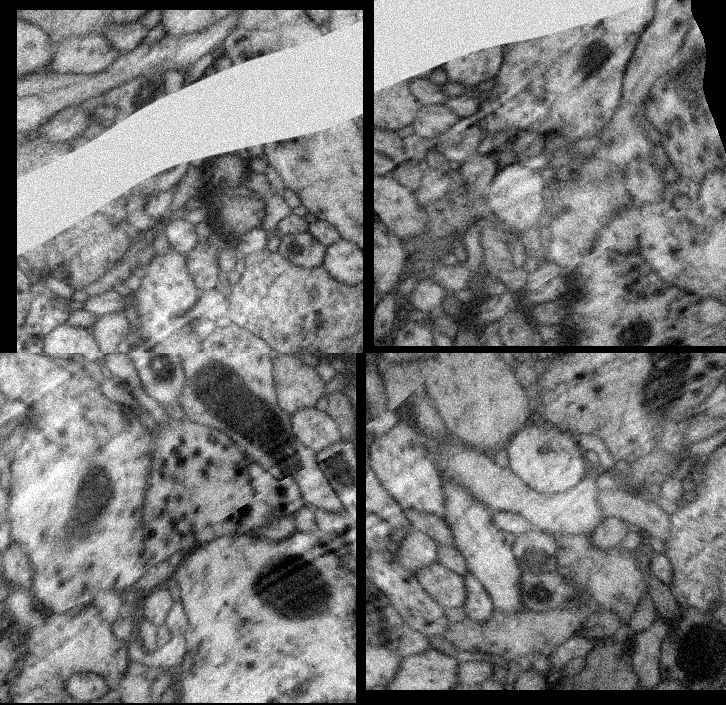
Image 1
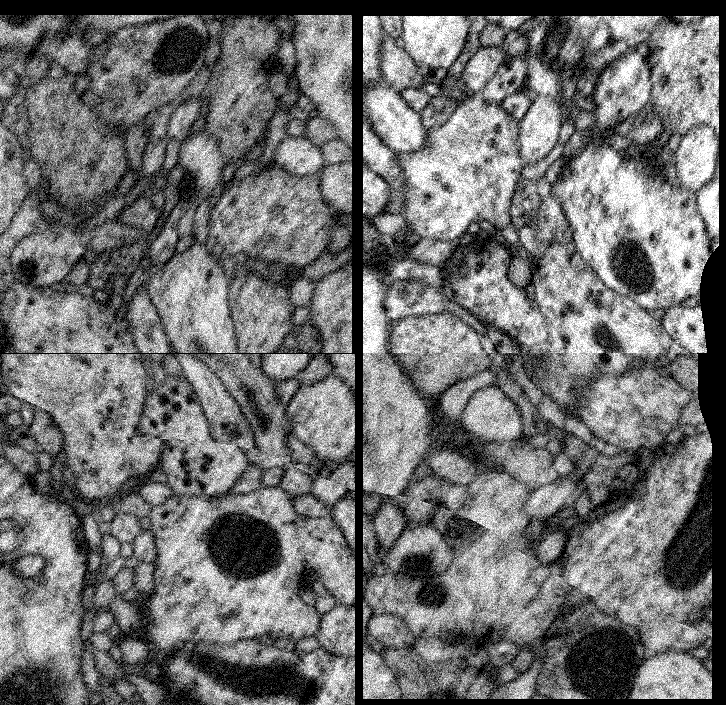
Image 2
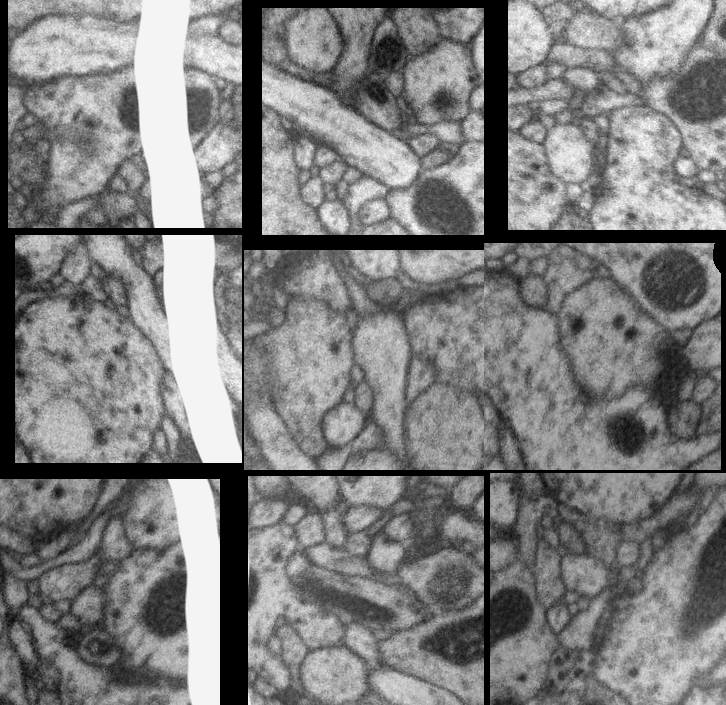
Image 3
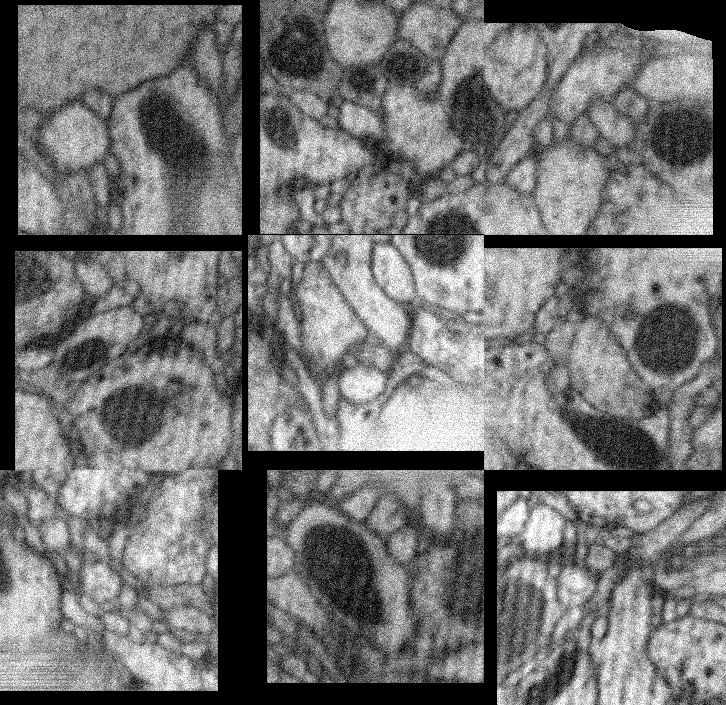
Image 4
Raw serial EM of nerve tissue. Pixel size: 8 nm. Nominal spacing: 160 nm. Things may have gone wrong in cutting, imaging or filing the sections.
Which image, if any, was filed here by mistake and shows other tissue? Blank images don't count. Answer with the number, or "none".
none

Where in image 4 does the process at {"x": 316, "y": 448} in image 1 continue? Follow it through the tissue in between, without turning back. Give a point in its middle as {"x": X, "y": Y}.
{"x": 366, "y": 384}

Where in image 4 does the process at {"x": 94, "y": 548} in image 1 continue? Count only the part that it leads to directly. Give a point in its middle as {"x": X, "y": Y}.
{"x": 151, "y": 463}

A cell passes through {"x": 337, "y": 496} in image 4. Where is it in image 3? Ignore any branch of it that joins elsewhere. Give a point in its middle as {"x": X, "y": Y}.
{"x": 266, "y": 513}

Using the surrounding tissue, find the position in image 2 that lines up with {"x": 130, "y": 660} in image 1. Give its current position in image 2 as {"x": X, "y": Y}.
{"x": 78, "y": 573}

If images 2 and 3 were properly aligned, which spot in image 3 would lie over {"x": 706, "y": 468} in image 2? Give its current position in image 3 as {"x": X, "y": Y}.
{"x": 697, "y": 550}

